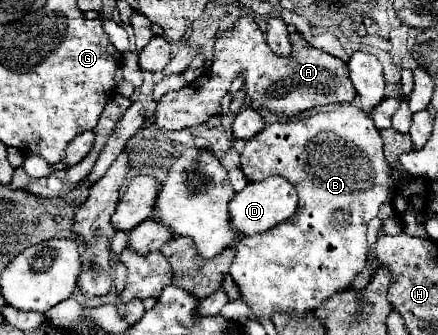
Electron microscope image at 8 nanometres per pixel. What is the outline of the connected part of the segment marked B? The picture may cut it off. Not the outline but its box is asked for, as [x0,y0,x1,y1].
[229,104,395,318]

